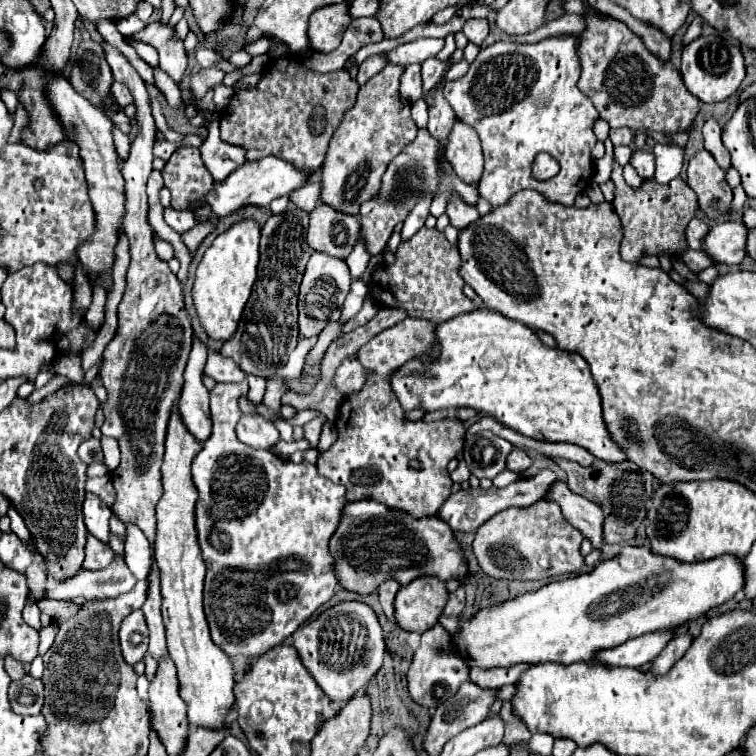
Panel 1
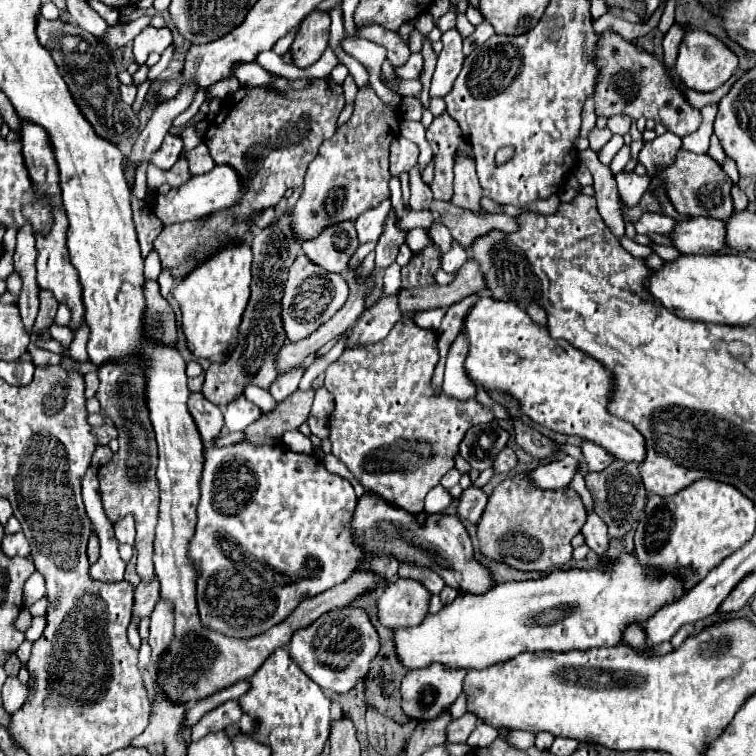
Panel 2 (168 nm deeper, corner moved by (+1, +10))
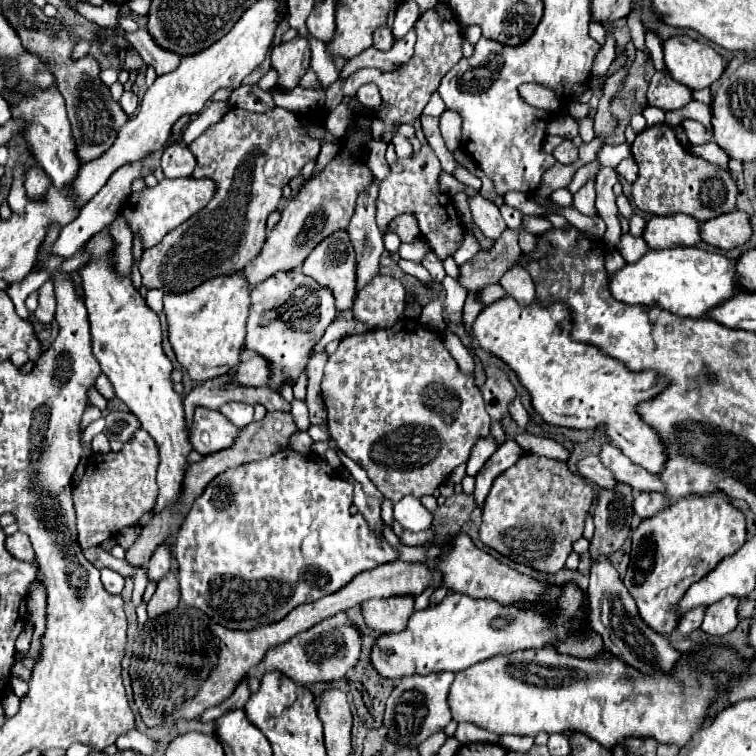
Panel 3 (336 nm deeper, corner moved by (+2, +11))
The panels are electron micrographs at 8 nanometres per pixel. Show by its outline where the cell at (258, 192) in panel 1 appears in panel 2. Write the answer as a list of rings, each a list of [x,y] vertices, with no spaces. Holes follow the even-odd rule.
[[[216,165],[210,173],[204,175],[192,175],[186,183],[180,187],[172,187],[168,193],[156,193],[152,207],[152,213],[162,221],[162,225],[172,225],[180,221],[194,221],[204,215],[210,215],[218,209],[226,209],[234,205],[240,199],[240,179],[234,169],[228,165]]]

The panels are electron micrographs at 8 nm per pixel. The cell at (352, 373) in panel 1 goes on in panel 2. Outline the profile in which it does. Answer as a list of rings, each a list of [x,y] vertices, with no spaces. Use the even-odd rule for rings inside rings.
[[[396,295],[382,297],[374,305],[366,307],[352,327],[352,335],[348,339],[348,347],[352,345],[368,345],[376,343],[390,333],[390,329],[400,321],[402,313],[398,309]]]

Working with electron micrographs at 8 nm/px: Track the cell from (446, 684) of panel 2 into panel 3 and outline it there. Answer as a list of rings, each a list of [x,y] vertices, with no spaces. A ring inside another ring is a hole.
[[[433,672],[433,674],[415,674],[405,676],[395,682],[395,690],[387,698],[385,720],[383,726],[387,728],[387,738],[397,746],[419,746],[431,734],[443,730],[451,722],[451,708],[449,708],[449,690],[453,684],[453,672]]]

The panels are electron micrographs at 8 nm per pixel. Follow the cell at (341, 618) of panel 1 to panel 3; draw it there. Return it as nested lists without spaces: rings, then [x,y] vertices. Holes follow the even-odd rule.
[[[339,612],[315,624],[307,632],[293,636],[289,642],[271,648],[257,670],[261,674],[267,670],[279,670],[287,674],[293,682],[309,686],[317,682],[337,682],[345,678],[347,672],[353,670],[355,664],[359,662],[359,656],[361,656],[361,632],[353,626],[353,622],[345,612]]]

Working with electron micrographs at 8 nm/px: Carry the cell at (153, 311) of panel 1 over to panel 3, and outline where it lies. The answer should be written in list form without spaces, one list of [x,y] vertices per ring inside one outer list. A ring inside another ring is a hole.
[[[141,428],[131,440],[123,444],[119,452],[93,454],[89,458],[83,482],[73,490],[73,504],[77,510],[77,536],[81,548],[99,546],[125,526],[139,524],[141,516],[153,510],[158,496],[157,464],[158,446]]]

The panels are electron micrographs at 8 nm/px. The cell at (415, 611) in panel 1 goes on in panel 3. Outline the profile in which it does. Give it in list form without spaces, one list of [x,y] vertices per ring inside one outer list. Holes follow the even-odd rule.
[[[393,596],[383,600],[367,600],[361,604],[361,612],[367,626],[377,630],[379,634],[401,632],[403,628],[407,628],[407,622],[415,612],[415,598]]]

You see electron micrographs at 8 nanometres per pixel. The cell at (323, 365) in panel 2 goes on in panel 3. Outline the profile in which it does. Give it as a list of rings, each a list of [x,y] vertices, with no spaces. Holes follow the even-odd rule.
[[[293,400],[291,402],[291,412],[295,416],[295,422],[297,422],[297,428],[299,430],[307,430],[309,428],[309,414],[307,414],[307,404],[303,400]]]

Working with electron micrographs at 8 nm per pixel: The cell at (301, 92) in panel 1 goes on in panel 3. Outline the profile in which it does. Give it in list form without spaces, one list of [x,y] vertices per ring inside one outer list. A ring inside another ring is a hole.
[[[231,106],[223,120],[193,140],[189,146],[197,158],[193,178],[213,178],[217,192],[201,212],[143,252],[139,264],[143,286],[187,292],[211,276],[243,270],[265,244],[265,222],[277,210],[283,186],[321,152],[323,142],[309,136],[309,126],[325,126],[323,116],[297,114],[279,106],[265,114],[251,114]]]

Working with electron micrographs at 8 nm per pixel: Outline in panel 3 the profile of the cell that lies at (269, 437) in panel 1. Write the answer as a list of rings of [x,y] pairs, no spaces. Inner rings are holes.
[[[231,402],[225,404],[223,408],[219,408],[219,412],[231,420],[237,428],[247,426],[249,422],[253,422],[253,406],[251,404],[243,404],[243,402]]]

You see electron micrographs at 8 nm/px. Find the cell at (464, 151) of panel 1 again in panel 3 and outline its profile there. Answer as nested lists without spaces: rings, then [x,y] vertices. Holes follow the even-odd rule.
[[[477,192],[475,196],[469,196],[469,208],[471,208],[471,218],[479,226],[479,230],[487,238],[497,240],[501,236],[501,232],[505,230],[505,220],[501,218],[499,206],[495,202],[483,198],[481,192]]]

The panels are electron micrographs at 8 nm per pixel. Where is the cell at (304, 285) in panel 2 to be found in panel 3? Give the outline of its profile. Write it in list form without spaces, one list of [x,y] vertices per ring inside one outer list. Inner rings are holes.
[[[293,268],[291,272],[277,272],[275,276],[267,278],[263,284],[251,290],[245,348],[261,354],[271,362],[271,384],[269,384],[271,388],[277,390],[283,382],[299,378],[299,374],[307,368],[307,356],[311,348],[321,340],[327,326],[335,320],[335,314],[337,308],[335,308],[335,296],[331,296],[331,288],[321,288],[321,284],[315,284],[311,276],[303,276],[299,268]]]

